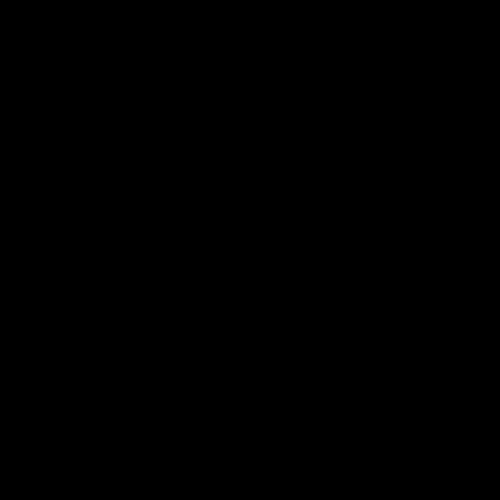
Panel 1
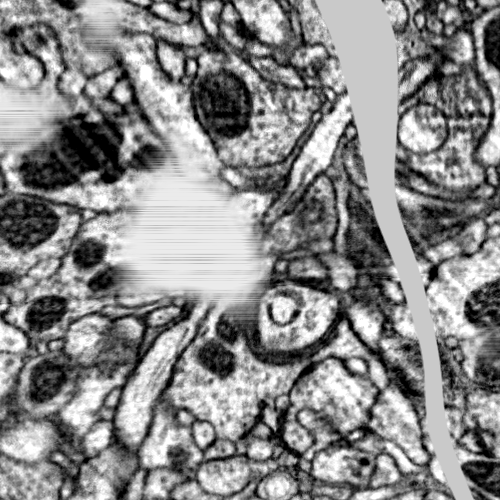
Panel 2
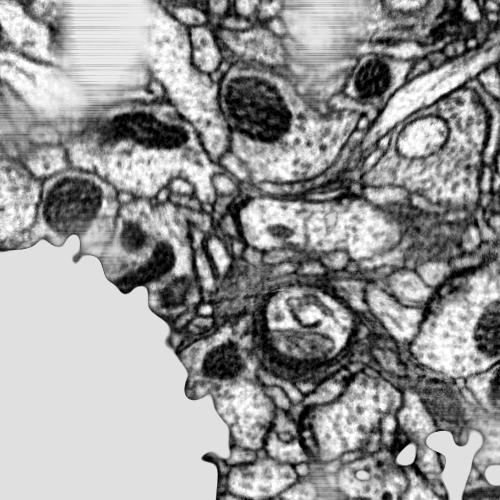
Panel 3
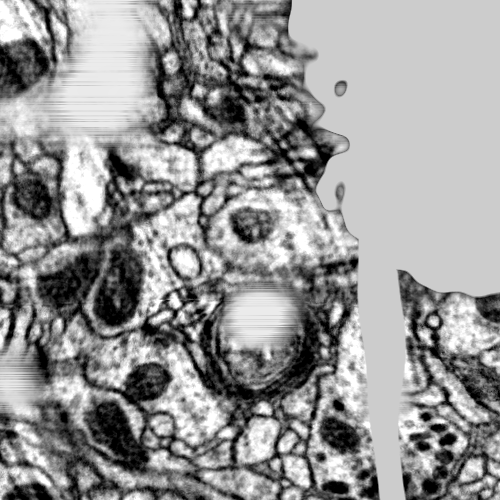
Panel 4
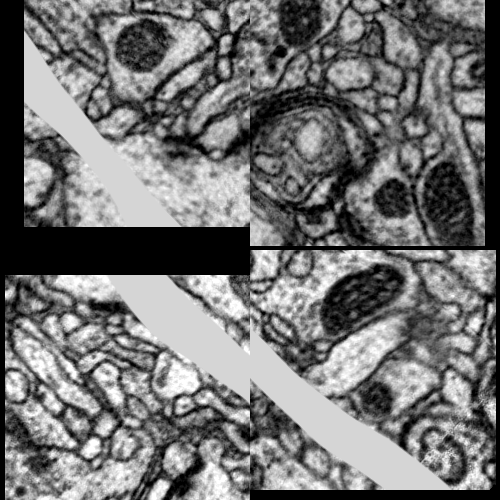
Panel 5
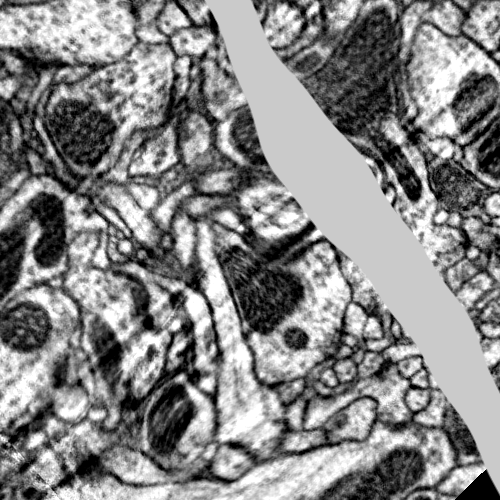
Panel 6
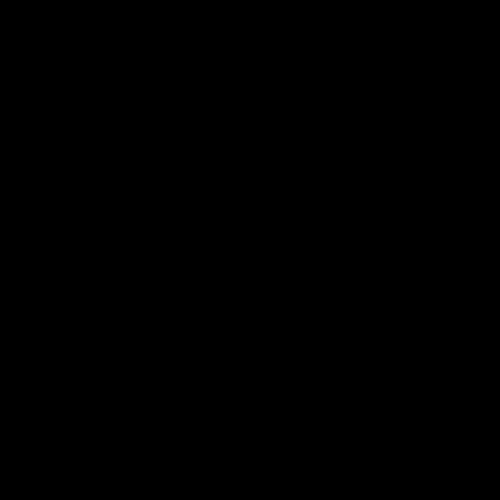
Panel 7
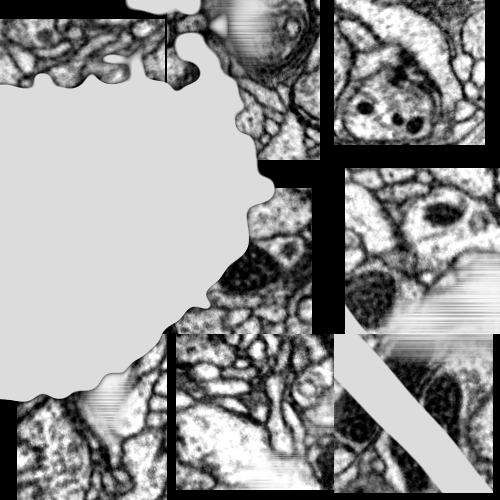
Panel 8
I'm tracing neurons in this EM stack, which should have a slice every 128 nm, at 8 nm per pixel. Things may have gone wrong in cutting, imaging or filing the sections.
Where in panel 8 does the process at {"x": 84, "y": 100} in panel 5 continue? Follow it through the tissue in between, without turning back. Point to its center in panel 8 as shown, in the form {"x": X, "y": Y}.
{"x": 144, "y": 458}

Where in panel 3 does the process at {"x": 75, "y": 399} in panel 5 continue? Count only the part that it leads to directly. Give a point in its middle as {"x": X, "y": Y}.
{"x": 262, "y": 45}

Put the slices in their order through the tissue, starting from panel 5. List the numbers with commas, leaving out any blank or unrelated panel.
5, 4, 8, 3, 2, 6

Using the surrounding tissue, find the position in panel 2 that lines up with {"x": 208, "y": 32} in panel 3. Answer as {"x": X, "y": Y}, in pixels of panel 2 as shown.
{"x": 172, "y": 36}

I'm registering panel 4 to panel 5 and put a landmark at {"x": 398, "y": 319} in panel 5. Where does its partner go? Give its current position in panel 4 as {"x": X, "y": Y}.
{"x": 84, "y": 270}

